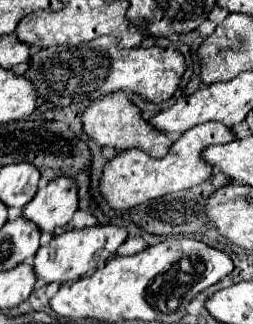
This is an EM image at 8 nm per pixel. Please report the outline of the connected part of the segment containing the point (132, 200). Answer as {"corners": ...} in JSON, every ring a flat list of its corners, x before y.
{"corners":[[205,123,205,125,195,125,189,131,185,131,167,151,165,157,161,159,151,159,139,149,127,149,107,161,101,179,99,179,99,191,103,199,109,203,109,207,125,211,135,205,147,203,151,199,163,197,167,193,175,193,181,189,189,189,193,185,203,183,211,175,211,165,201,161,201,151,209,145,215,143,229,143,233,141,233,131,223,127,221,123]]}

